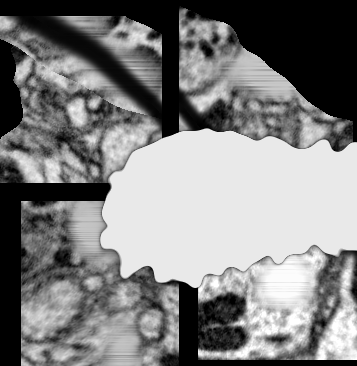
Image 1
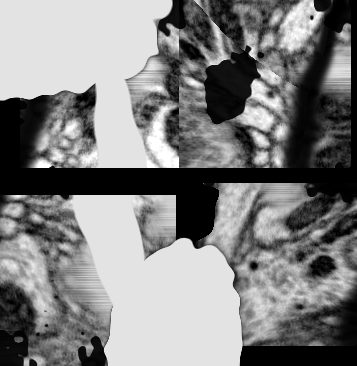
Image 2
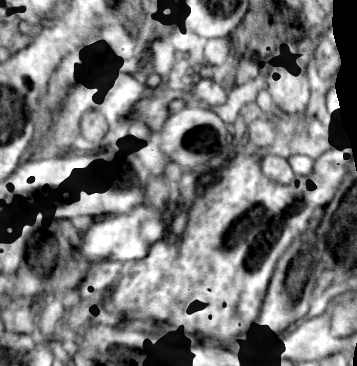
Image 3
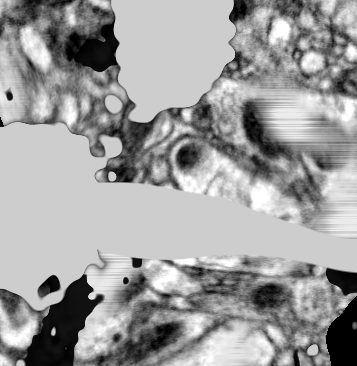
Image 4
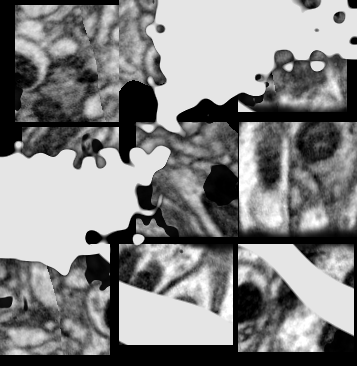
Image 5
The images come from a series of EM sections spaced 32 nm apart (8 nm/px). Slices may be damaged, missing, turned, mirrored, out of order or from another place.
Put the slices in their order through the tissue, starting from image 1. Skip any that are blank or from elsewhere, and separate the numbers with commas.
1, 3, 5, 4, 2

